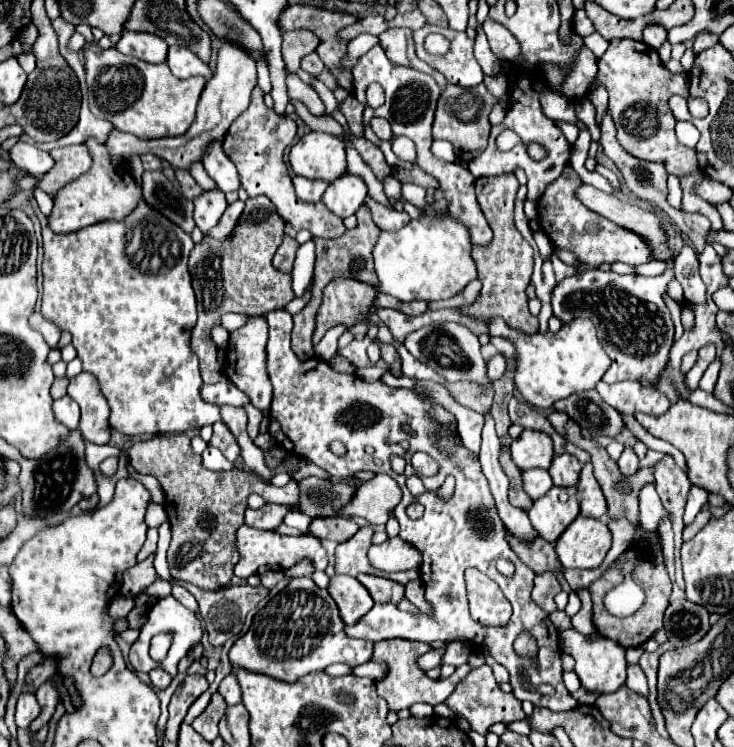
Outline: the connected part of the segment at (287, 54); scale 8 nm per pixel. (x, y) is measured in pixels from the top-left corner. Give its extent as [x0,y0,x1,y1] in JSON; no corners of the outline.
[283,31,319,71]

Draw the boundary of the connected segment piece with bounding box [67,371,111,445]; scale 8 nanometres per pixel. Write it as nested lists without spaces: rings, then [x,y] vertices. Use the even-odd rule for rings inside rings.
[[[79,373],[69,379],[67,395],[75,399],[81,407],[81,435],[91,443],[107,443],[109,441],[109,405],[105,397],[99,393],[99,381],[91,377],[91,373]]]

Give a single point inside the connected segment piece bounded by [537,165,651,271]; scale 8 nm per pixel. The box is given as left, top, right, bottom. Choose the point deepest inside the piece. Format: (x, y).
(593, 240)

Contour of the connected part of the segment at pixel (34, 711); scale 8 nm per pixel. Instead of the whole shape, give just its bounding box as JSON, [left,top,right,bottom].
[15,693,39,727]

